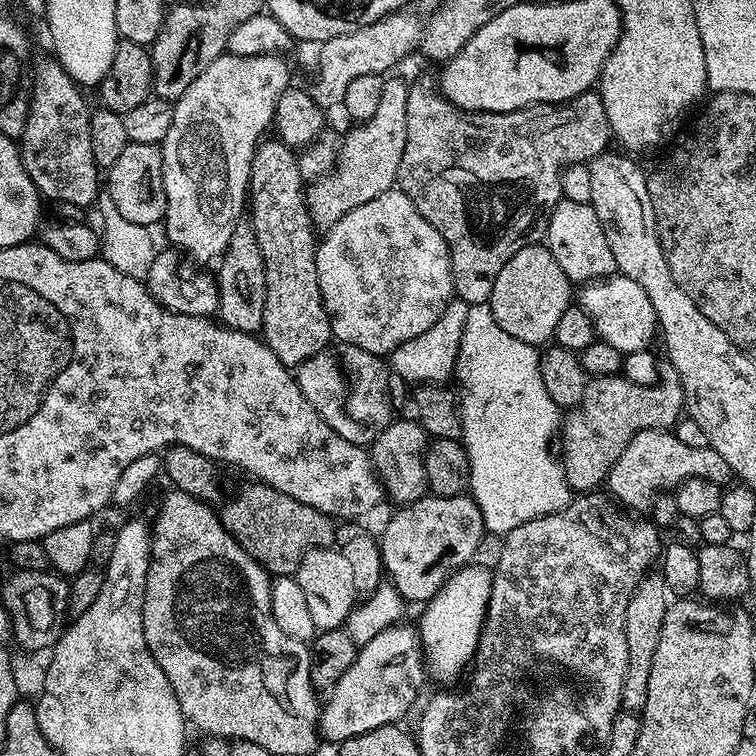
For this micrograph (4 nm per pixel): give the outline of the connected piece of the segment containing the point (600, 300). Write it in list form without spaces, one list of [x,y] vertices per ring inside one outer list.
[[[613,274],[606,280],[593,280],[581,287],[578,292],[578,306],[592,320],[599,339],[610,342],[622,353],[637,352],[651,345],[652,335],[658,332],[654,306],[650,306],[650,298],[646,298],[646,290],[638,286],[638,282],[630,282],[630,278]]]

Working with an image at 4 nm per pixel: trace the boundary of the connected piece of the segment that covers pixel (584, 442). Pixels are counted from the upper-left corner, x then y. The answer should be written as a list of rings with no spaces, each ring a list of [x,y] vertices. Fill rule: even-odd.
[[[669,363],[661,367],[659,382],[650,386],[632,384],[623,375],[589,379],[580,407],[563,417],[558,433],[558,456],[573,493],[587,494],[599,489],[634,434],[647,428],[671,429],[685,408],[680,379]]]

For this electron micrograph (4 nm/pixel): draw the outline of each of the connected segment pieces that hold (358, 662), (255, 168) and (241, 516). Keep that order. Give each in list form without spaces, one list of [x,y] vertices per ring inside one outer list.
[[[399,622],[390,628],[374,635],[365,644],[359,645],[354,662],[342,678],[327,693],[320,710],[318,731],[325,741],[343,742],[358,734],[366,734],[370,730],[378,730],[387,724],[396,724],[408,712],[408,707],[416,700],[420,687],[426,681],[426,661],[420,647],[420,638],[415,627],[407,628],[404,622]]]
[[[279,138],[268,139],[261,139],[256,146],[250,181],[250,223],[258,238],[258,250],[262,250],[268,283],[260,332],[264,343],[283,364],[298,366],[327,348],[334,337],[318,286],[318,232],[304,201],[306,182],[300,173],[300,161],[297,153]]]
[[[261,481],[247,482],[236,496],[219,507],[217,516],[223,528],[239,542],[252,558],[259,562],[273,577],[293,576],[300,565],[302,556],[311,548],[335,547],[336,524],[335,521],[312,506],[298,502],[281,491],[274,490],[269,484]]]

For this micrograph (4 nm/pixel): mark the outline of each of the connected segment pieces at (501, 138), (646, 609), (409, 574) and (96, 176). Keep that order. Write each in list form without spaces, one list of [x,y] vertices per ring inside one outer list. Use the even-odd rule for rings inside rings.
[[[420,76],[416,81],[408,84],[408,97],[406,98],[406,150],[402,150],[402,166],[398,170],[396,179],[400,191],[404,192],[410,202],[442,234],[442,238],[448,247],[448,253],[452,259],[452,282],[454,292],[459,299],[465,300],[469,306],[473,304],[488,304],[491,298],[491,291],[494,287],[494,280],[498,277],[498,272],[502,266],[513,258],[518,250],[528,244],[534,244],[545,239],[548,230],[548,219],[554,207],[562,198],[560,191],[560,174],[569,164],[587,164],[596,156],[609,147],[608,140],[613,139],[612,127],[606,118],[606,106],[602,106],[602,98],[599,91],[589,90],[576,97],[574,100],[563,104],[532,104],[528,108],[519,108],[513,112],[473,112],[470,113],[465,108],[454,106],[444,96],[440,95],[437,85],[428,76]]]
[[[649,574],[637,586],[630,602],[626,606],[624,629],[628,647],[628,665],[626,678],[622,678],[622,696],[620,707],[623,711],[639,713],[646,706],[646,685],[650,683],[650,666],[654,662],[654,650],[658,650],[658,636],[662,634],[662,622],[670,603],[670,593],[664,587],[664,577]]]
[[[429,494],[420,500],[415,500],[413,504],[397,507],[395,511],[396,513],[389,518],[384,533],[378,536],[383,571],[405,602],[411,602],[411,600],[430,601],[459,568],[463,568],[475,557],[472,555],[479,550],[480,543],[486,539],[482,510],[478,510],[478,502],[468,494],[459,496]]]
[[[51,55],[44,56],[35,61],[32,73],[32,101],[26,126],[18,138],[20,159],[26,166],[34,186],[41,197],[52,200],[61,200],[64,204],[95,205],[97,192],[102,188],[102,172],[94,162],[94,150],[90,150],[90,107],[84,101],[81,85],[66,74],[59,60]]]

